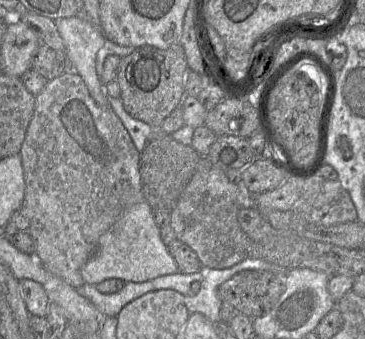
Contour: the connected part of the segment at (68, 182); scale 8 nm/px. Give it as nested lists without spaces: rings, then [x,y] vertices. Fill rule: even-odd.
[[[68,69],[61,76],[48,81],[44,89],[36,96],[34,114],[27,128],[19,155],[21,157],[25,181],[25,194],[22,209],[25,211],[29,220],[28,233],[34,242],[34,254],[47,272],[70,286],[78,288],[84,284],[81,270],[94,254],[99,238],[114,225],[127,208],[134,204],[146,201],[140,176],[141,153],[137,150],[127,129],[115,112],[110,107],[101,107],[98,105],[90,95],[81,76],[74,70]]]

